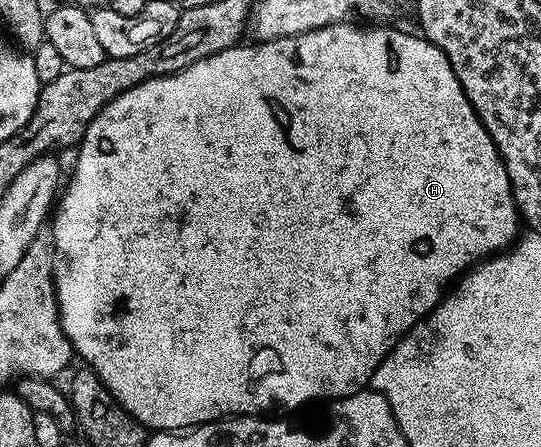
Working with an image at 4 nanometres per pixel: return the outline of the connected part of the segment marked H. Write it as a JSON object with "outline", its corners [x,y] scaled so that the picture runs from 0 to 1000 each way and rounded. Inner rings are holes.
{"outline":[[[643,45],[590,60],[560,78],[538,78],[506,92],[475,92],[466,96],[468,101],[440,96],[397,123],[383,123],[383,132],[368,132],[368,141],[353,141],[353,150],[338,159],[305,163],[299,172],[281,172],[242,195],[229,213],[205,221],[205,230],[192,235],[176,257],[176,266],[168,266],[161,293],[150,304],[139,333],[142,380],[129,396],[126,389],[128,432],[120,427],[111,434],[109,465],[94,485],[94,508],[98,499],[94,557],[102,568],[98,631],[105,644],[105,694],[113,707],[116,740],[135,770],[137,792],[157,805],[152,810],[172,826],[176,839],[183,839],[198,875],[205,875],[211,893],[259,951],[266,951],[270,962],[348,964],[368,951],[388,951],[394,942],[468,928],[477,919],[490,919],[482,915],[501,913],[503,906],[514,906],[519,915],[556,915],[577,897],[608,902],[617,890],[645,888],[652,879],[665,877],[688,855],[689,832],[697,828],[721,779],[732,772],[736,758],[754,736],[774,725],[811,680],[832,631],[850,622],[876,593],[943,555],[957,537],[959,479],[937,391],[937,374],[908,302],[896,291],[885,257],[871,239],[826,123],[819,123],[811,105],[787,92],[784,81],[762,83],[741,65],[717,65],[719,60],[712,51],[654,51]]]}

